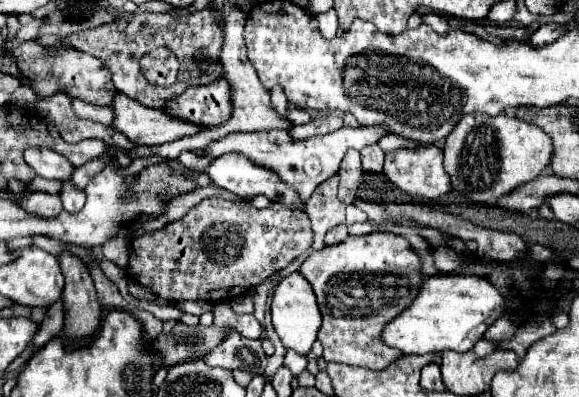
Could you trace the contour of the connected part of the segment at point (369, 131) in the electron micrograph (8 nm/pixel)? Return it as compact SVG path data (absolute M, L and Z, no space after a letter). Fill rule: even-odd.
M342 127L334 133L324 135L324 137L310 137L310 139L302 139L302 141L290 139L288 131L282 131L282 129L252 131L252 133L228 133L226 137L212 141L208 147L204 147L204 155L216 159L226 153L240 153L246 159L250 159L252 163L258 163L258 165L278 171L280 177L288 183L288 187L294 187L294 191L300 197L302 209L306 211L306 203L312 197L314 189L338 173L338 167L340 167L340 161L342 161L346 149L354 147L360 151L366 145L374 145L386 133L388 133L386 127L356 127L356 129Z

